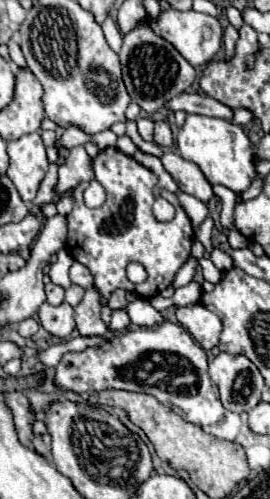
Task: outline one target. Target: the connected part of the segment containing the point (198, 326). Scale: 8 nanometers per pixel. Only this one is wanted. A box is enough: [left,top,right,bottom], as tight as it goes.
[176,305,222,351]

